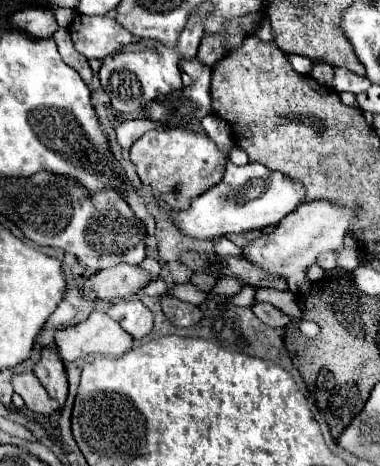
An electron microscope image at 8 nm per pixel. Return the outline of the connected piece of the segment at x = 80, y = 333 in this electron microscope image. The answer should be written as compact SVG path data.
M94 310L84 322L58 330L56 344L64 362L72 362L88 354L122 356L132 348L134 338L106 312Z

